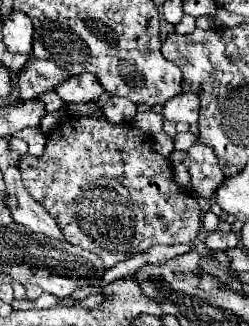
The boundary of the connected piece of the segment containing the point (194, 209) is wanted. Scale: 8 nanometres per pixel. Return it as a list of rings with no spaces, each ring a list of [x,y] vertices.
[[[71,117],[61,121],[49,135],[47,147],[41,157],[23,155],[19,161],[23,185],[31,197],[45,207],[45,211],[57,221],[65,239],[73,245],[89,249],[103,257],[107,267],[117,265],[133,255],[145,253],[153,245],[177,245],[193,243],[201,229],[201,207],[189,191],[181,189],[173,181],[173,169],[169,159],[155,153],[151,137],[131,123],[113,125],[99,117]]]

